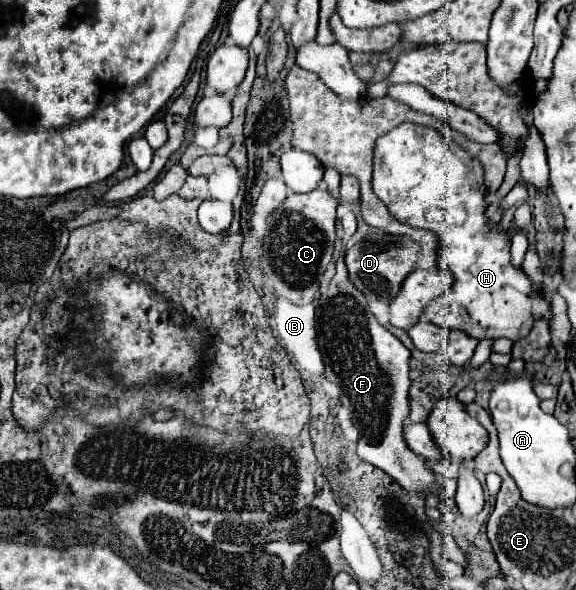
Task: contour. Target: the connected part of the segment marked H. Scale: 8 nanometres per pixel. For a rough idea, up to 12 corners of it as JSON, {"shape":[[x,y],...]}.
{"shape":[[434,128],[376,140],[372,186],[440,238],[430,322],[516,342],[544,296],[516,290],[478,160]]}

